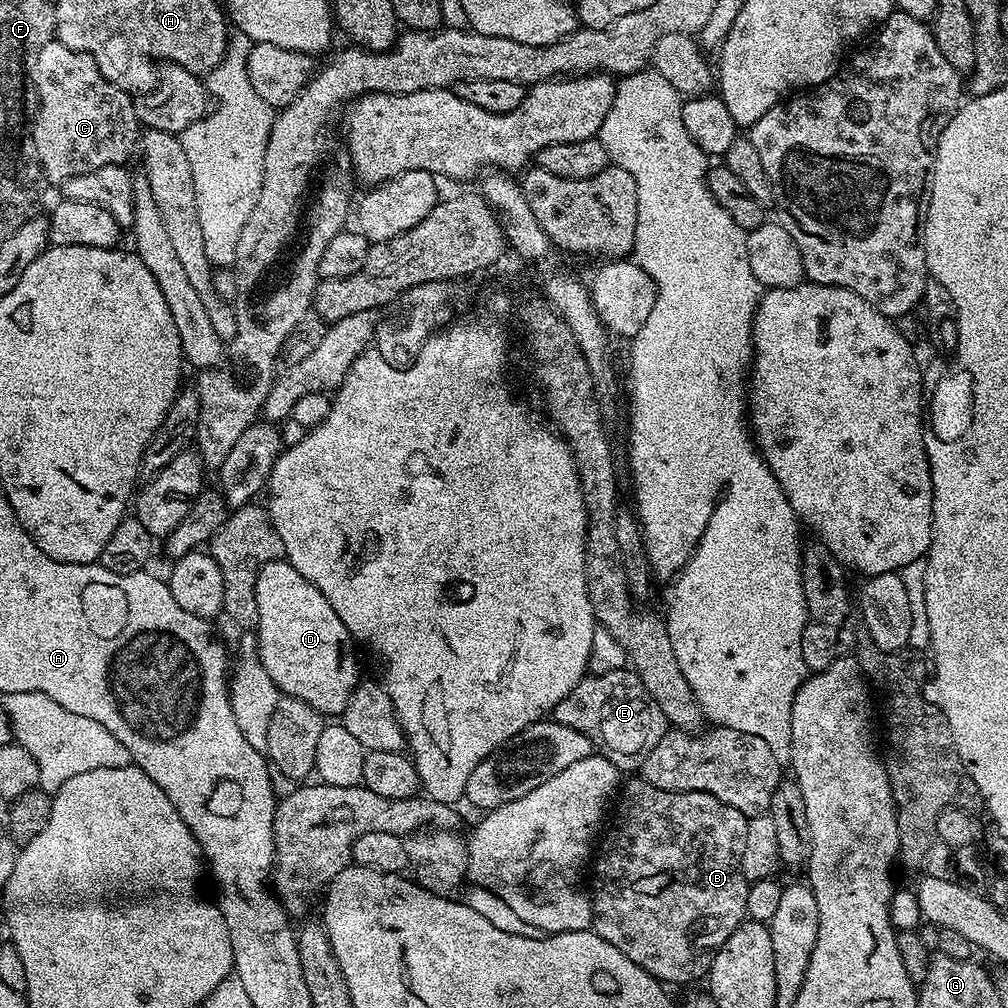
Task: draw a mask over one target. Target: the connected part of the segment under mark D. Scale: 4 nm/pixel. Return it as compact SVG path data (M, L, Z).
M281 558L262 566L256 574L256 597L258 598L258 622L255 626L257 654L261 665L274 682L280 694L293 696L306 706L318 710L325 718L339 717L350 702L357 684L361 683L360 664L356 661L357 645L352 636L342 626L342 618L334 614L334 606L322 598L322 594L287 559Z

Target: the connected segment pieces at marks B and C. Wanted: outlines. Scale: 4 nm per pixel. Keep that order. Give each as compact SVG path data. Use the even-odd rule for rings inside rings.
M642 778L635 779L629 784L627 781L619 789L618 799L614 804L616 817L613 818L612 825L610 825L611 820L607 825L606 831L599 841L594 863L590 868L592 928L599 936L606 938L606 942L610 942L610 946L618 946L618 950L622 950L622 954L626 954L626 958L630 958L630 962L642 966L642 970L649 972L654 979L668 986L673 986L672 984L692 986L697 983L695 980L703 981L707 977L708 967L712 965L712 955L720 949L722 942L726 942L726 938L730 938L730 934L734 934L736 927L744 923L746 919L746 894L749 881L745 880L742 874L742 853L746 846L746 826L749 817L744 816L742 810L734 810L734 806L726 806L726 802L714 798L714 794L671 792L662 790Z
M51 39L38 50L30 65L30 84L36 87L36 96L40 99L40 109L36 112L36 120L31 121L30 131L34 138L36 157L40 159L40 171L56 182L66 178L74 178L74 174L88 174L90 170L98 170L111 164L127 165L132 152L137 151L138 137L142 125L136 119L136 105L133 97L114 86L98 68L98 62L85 52L70 50L61 40Z

